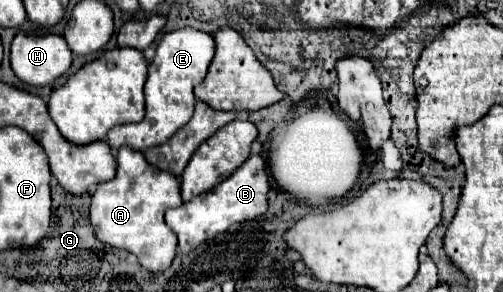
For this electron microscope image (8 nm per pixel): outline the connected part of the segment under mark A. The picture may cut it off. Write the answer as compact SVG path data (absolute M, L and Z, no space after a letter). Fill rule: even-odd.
M121 148L117 152L115 178L99 184L91 198L91 226L103 244L135 254L139 264L149 272L161 272L169 268L177 252L177 236L167 228L163 214L181 202L179 180L175 176L147 164L141 152Z

